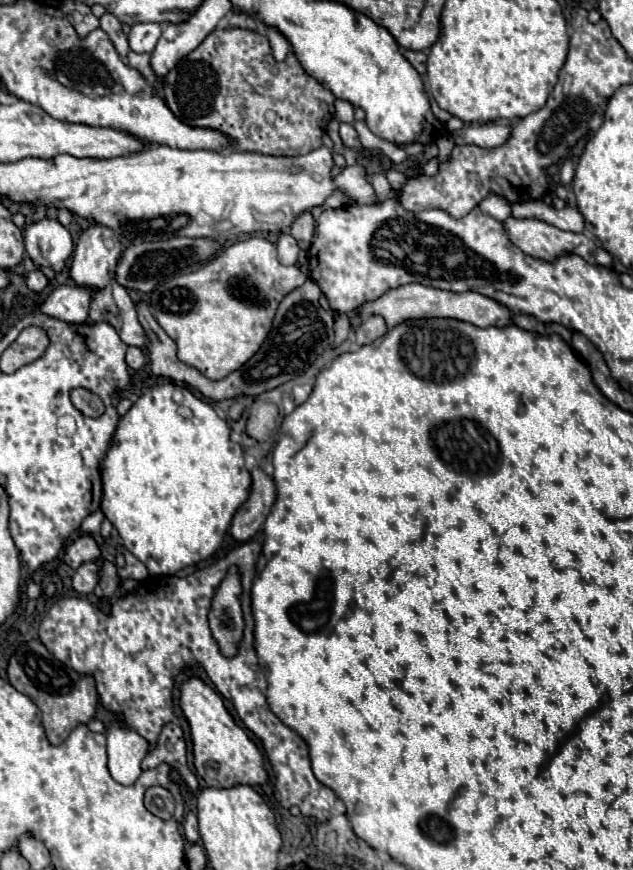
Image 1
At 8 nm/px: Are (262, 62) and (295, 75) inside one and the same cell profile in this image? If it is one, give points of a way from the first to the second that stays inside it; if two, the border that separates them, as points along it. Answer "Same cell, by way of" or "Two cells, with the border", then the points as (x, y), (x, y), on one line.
Same cell, by way of (280, 66)

